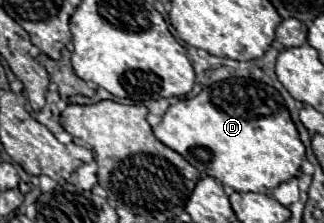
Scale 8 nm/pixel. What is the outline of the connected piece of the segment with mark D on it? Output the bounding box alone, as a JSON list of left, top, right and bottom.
[153,78,305,194]

